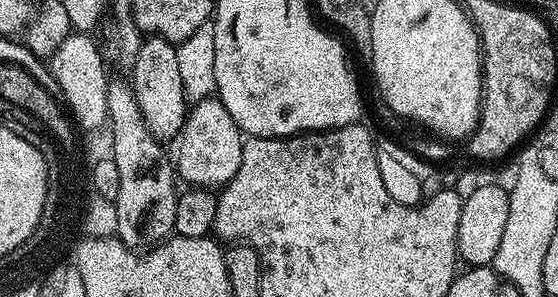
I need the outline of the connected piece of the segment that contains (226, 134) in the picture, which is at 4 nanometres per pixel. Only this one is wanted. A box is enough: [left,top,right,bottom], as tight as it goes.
[175,96,244,191]

